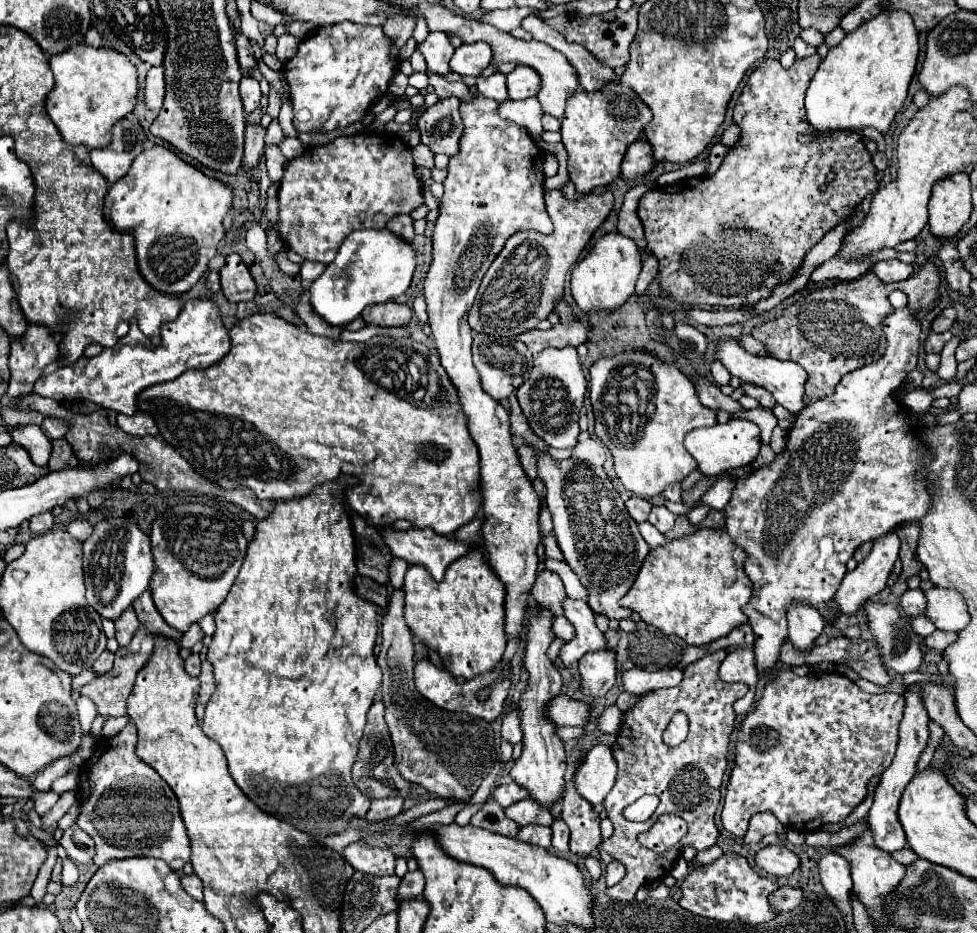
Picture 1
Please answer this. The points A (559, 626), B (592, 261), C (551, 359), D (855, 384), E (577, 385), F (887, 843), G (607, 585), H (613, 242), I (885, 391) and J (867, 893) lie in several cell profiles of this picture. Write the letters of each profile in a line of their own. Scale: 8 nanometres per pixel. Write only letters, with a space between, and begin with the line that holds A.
A
B H
C E
D I
F
G
J

